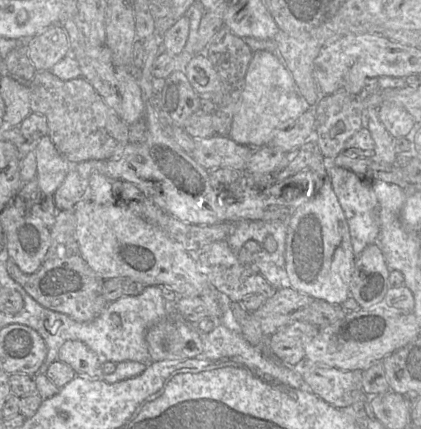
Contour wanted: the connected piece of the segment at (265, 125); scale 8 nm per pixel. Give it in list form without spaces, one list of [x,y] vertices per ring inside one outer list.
[[[256,51],[248,66],[245,86],[229,132],[240,145],[257,149],[268,145],[278,131],[287,128],[310,108],[277,53]]]

